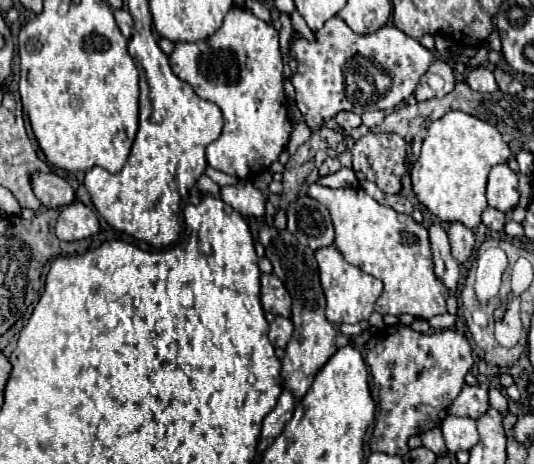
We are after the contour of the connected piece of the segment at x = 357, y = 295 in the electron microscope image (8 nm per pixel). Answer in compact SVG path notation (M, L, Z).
M331 245L331 247L323 247L315 251L315 259L319 263L319 279L321 279L321 287L327 299L327 319L333 325L341 325L341 323L359 323L363 319L369 319L369 315L375 309L375 301L383 291L383 283L373 277L363 273L359 267L347 263L343 259L343 255Z

